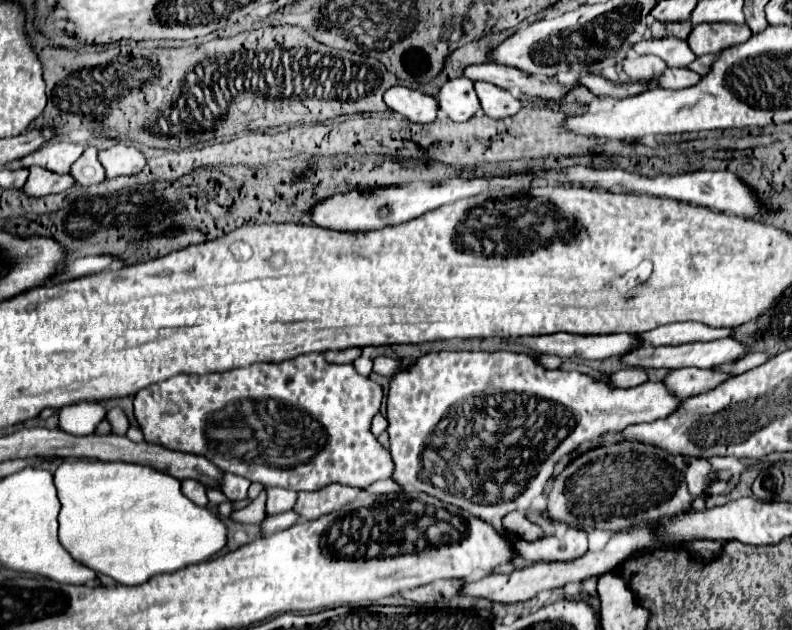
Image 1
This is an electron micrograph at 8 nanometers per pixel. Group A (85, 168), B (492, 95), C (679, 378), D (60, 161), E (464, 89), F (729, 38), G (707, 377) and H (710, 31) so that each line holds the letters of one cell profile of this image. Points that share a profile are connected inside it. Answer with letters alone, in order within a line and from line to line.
A
B
C G
D
E
F H

